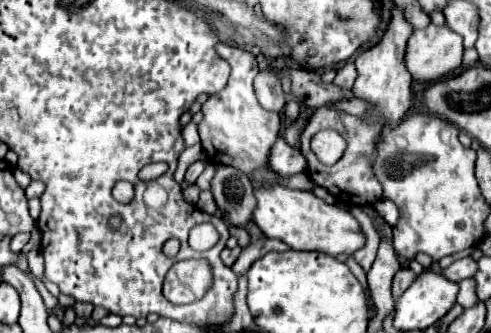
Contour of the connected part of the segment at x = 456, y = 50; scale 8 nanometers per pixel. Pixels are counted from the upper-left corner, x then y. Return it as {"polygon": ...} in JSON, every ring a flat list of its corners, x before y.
{"polygon":[[428,24,424,30,414,28,406,46,406,68,414,80,422,80,422,82,440,80,444,74,450,74,462,64,462,54,464,54,464,46,460,34,448,30,446,24,444,26]]}

